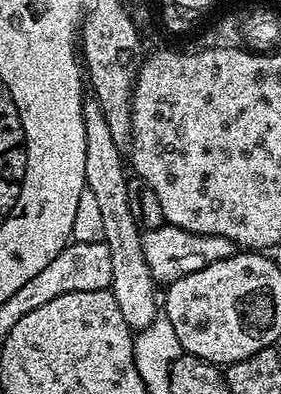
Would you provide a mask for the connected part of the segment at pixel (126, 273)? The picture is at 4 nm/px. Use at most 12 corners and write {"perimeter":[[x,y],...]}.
{"perimeter":[[94,97],[85,181],[113,257],[109,290],[132,332],[161,314],[129,213],[129,171]]}

